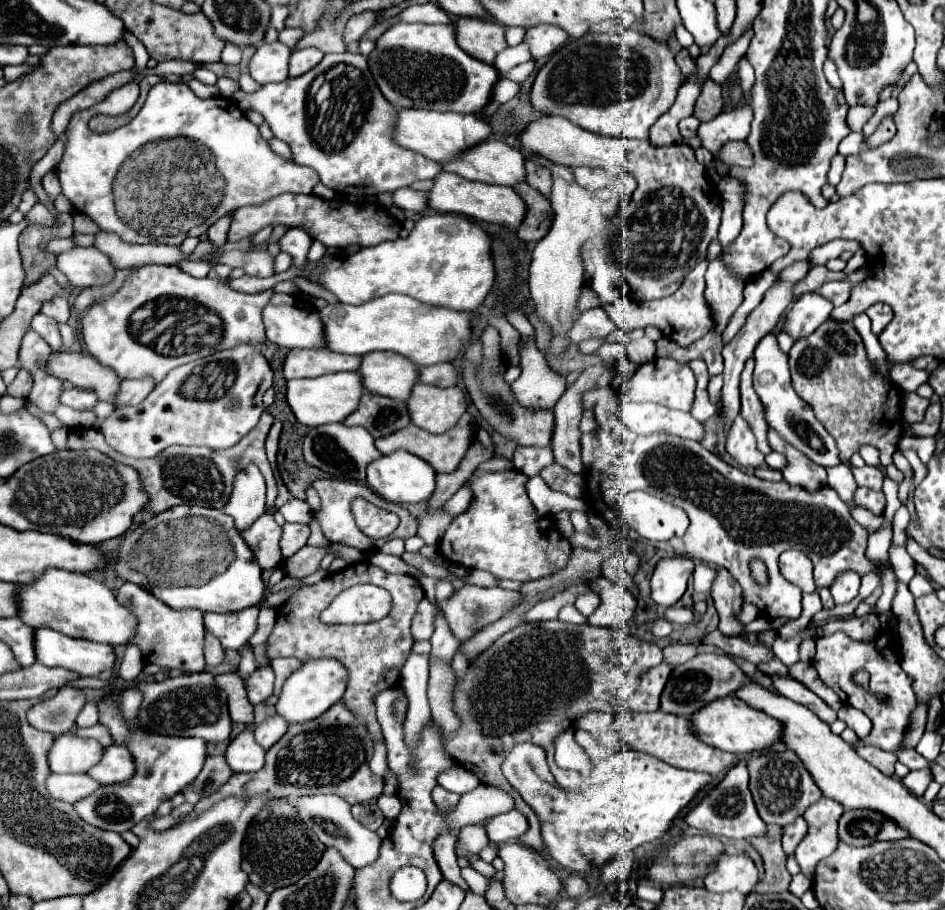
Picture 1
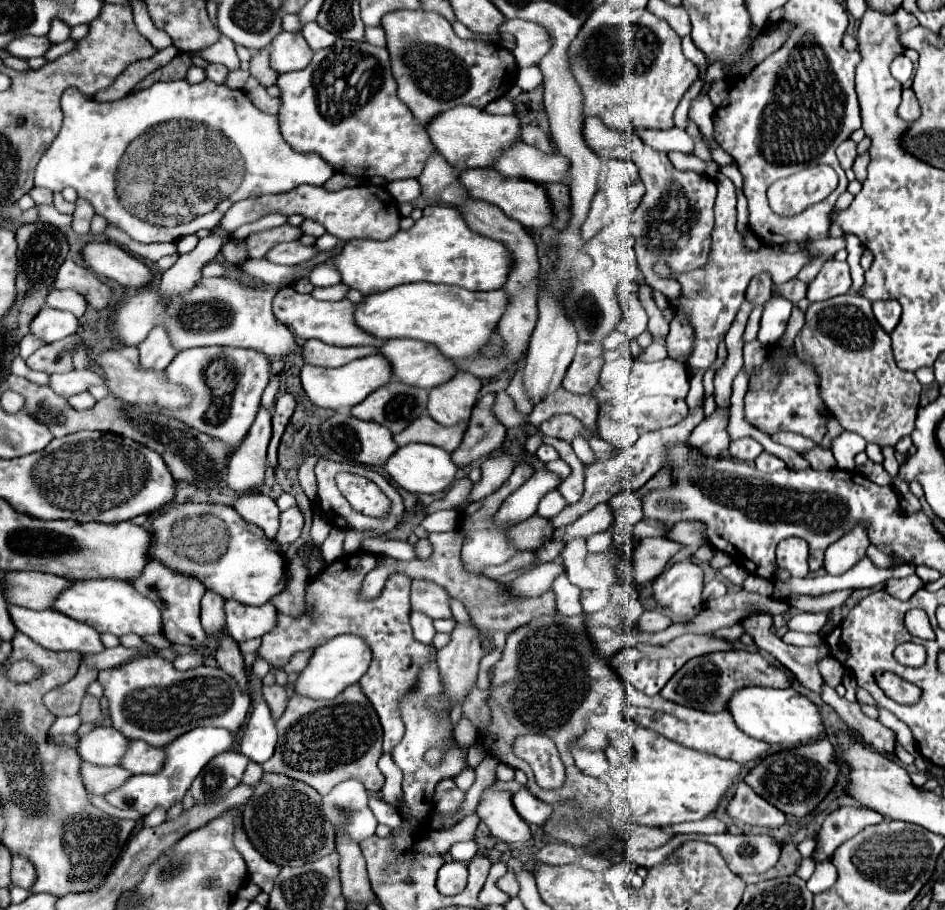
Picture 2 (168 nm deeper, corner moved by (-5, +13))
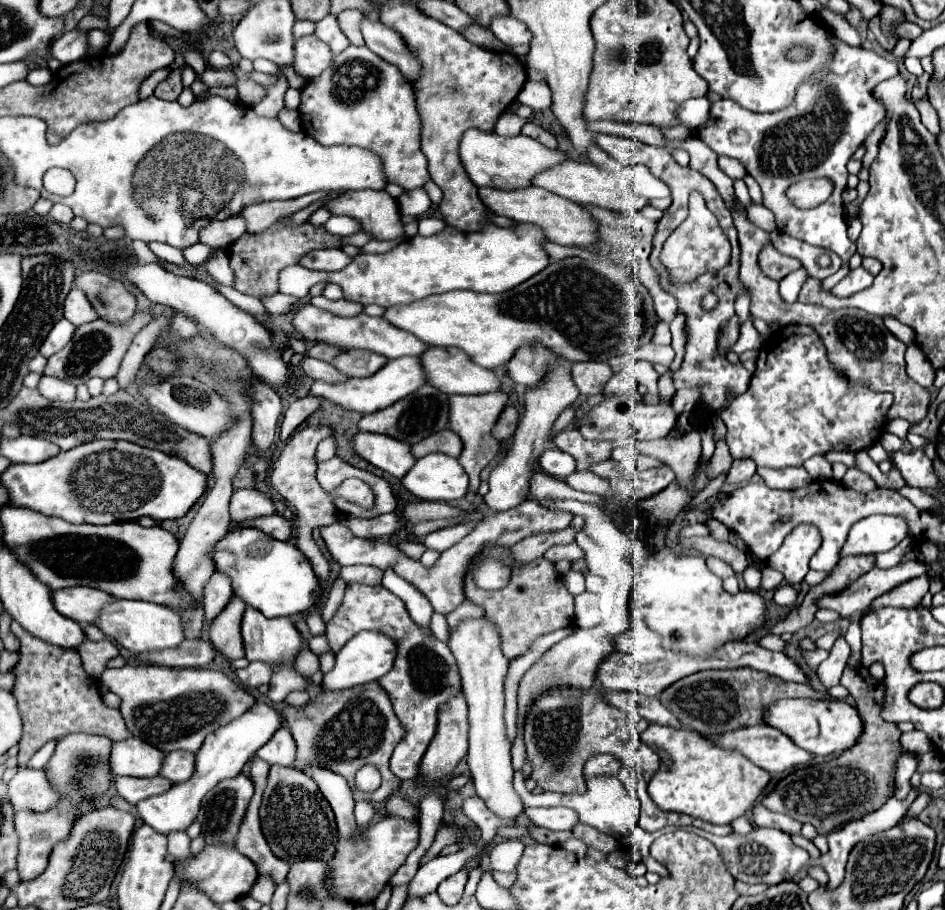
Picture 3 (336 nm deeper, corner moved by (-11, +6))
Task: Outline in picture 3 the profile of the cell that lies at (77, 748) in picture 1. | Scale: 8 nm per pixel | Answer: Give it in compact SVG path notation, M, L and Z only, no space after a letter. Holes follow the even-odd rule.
M128 738L124 742L114 742L110 768L114 776L158 776L164 756L166 754L152 744L138 738Z

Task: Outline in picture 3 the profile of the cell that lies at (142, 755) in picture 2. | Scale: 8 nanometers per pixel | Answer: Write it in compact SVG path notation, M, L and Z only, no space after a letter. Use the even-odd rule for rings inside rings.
M176 750L176 752L166 754L164 768L162 768L160 776L178 784L178 782L186 782L188 778L192 778L194 770L196 770L196 756L192 752Z

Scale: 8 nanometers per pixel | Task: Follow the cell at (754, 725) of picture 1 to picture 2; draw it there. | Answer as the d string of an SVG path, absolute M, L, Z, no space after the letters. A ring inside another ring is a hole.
M744 687L732 693L728 701L728 711L742 733L782 747L794 747L808 743L812 737L822 733L822 719L818 707L794 689L772 689L772 687Z

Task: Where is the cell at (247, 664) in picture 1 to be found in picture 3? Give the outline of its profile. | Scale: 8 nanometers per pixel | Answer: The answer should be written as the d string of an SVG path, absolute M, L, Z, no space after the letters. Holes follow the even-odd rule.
M286 726L280 728L280 732L276 732L276 736L272 736L272 740L268 744L264 744L264 748L260 748L260 752L256 752L256 756L266 760L268 764L292 766L296 762L296 742L294 742L290 730Z

